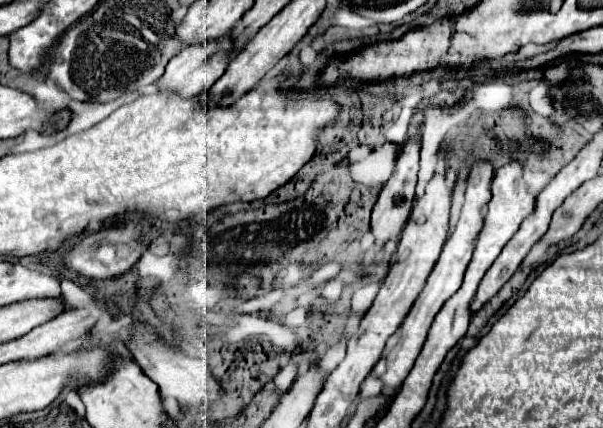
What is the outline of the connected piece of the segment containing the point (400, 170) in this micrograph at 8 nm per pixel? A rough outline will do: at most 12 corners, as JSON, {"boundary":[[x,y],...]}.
{"boundary":[[409,141],[373,207],[371,233],[383,247],[413,207],[419,141]]}

